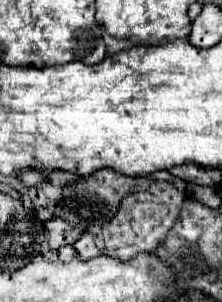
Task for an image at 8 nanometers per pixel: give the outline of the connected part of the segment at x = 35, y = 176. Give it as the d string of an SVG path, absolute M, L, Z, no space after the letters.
M27 170L27 172L19 172L19 180L29 188L29 186L37 186L43 182L43 172L33 172L33 170Z

